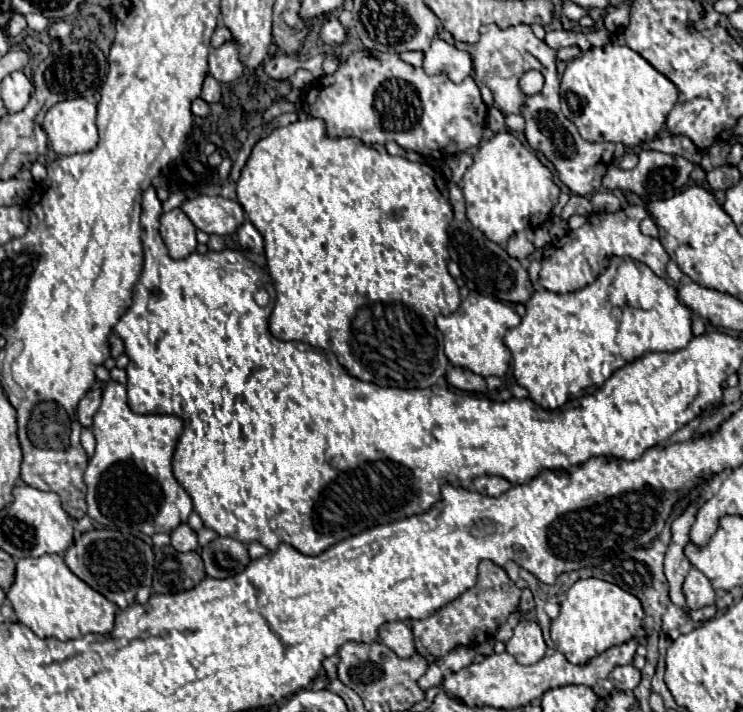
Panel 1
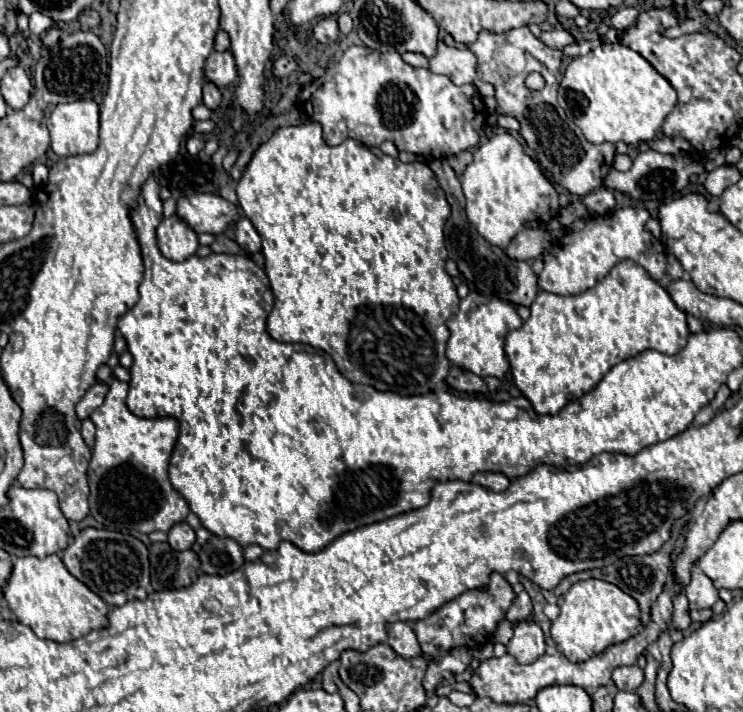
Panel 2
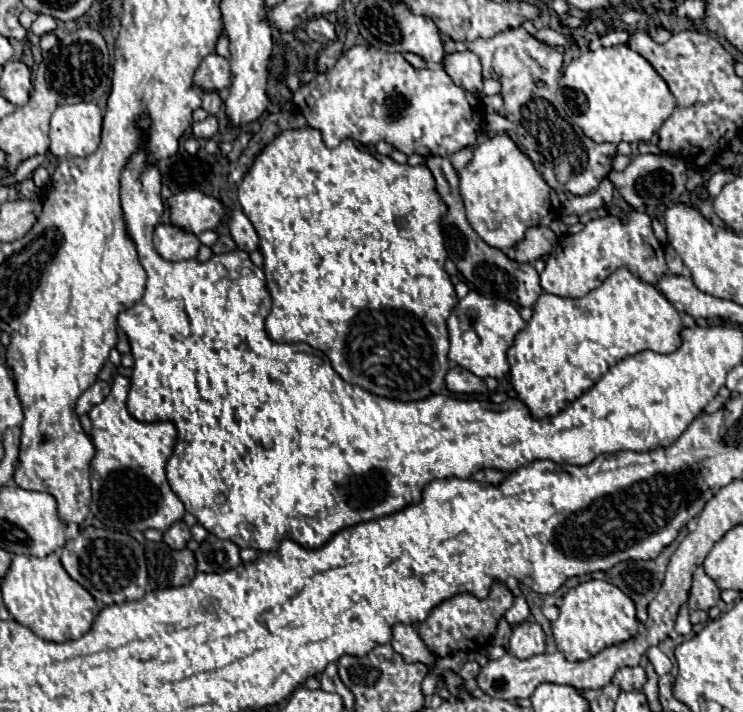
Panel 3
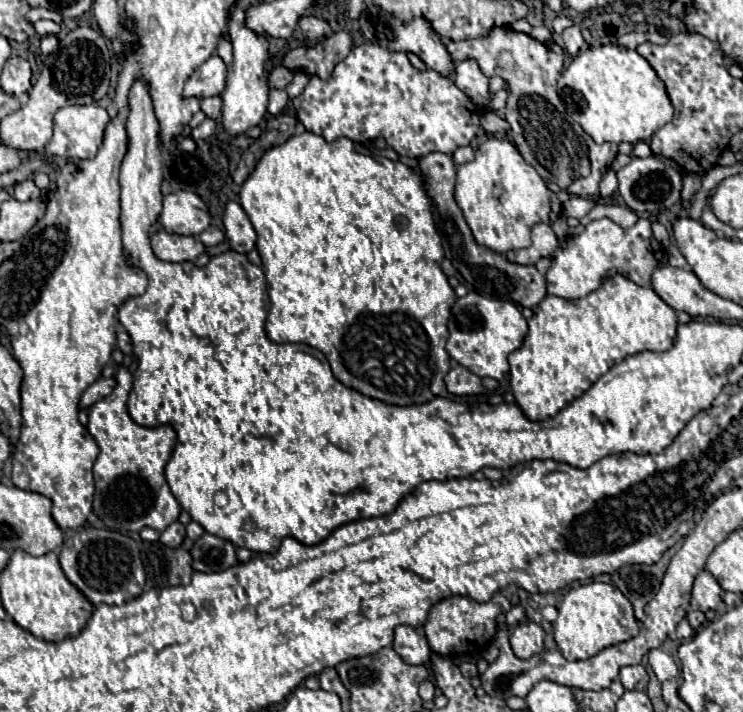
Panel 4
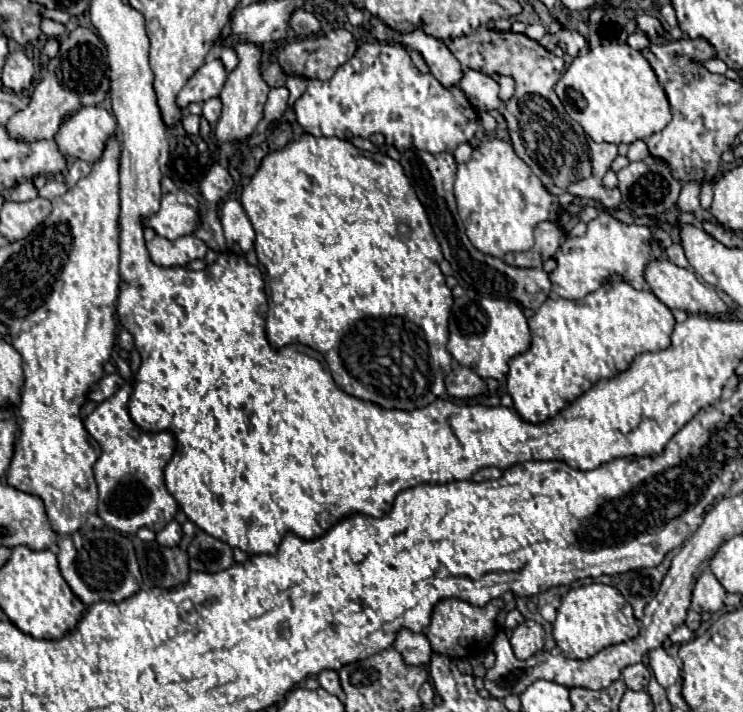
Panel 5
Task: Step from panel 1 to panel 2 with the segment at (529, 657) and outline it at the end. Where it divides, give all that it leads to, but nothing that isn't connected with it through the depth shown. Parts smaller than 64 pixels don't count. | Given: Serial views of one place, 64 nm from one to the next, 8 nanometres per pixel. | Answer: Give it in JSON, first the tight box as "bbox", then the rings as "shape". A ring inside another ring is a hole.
{"bbox":[506,620,544,664],"shape":[[[522,620],[514,626],[514,636],[506,644],[508,654],[512,654],[520,664],[530,664],[544,654],[544,634],[534,620]]]}

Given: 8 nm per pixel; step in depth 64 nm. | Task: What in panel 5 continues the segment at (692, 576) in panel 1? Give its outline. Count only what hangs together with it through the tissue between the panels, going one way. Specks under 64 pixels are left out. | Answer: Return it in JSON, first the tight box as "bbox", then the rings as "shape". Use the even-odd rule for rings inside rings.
{"bbox":[692,570,726,612],"shape":[[[704,570],[700,578],[696,580],[694,592],[692,592],[692,610],[696,612],[718,612],[724,606],[726,590],[716,580],[716,576],[710,570]]]}

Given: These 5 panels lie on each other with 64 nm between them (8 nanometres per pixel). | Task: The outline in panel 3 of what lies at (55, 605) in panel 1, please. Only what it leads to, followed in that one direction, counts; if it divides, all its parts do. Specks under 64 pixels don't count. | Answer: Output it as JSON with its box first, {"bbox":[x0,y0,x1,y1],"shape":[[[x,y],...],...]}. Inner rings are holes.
{"bbox":[2,554,102,642],"shape":[[[48,554],[40,560],[34,556],[14,556],[2,580],[2,598],[16,622],[50,642],[66,642],[68,638],[84,636],[102,610],[94,596],[68,576],[56,554]]]}

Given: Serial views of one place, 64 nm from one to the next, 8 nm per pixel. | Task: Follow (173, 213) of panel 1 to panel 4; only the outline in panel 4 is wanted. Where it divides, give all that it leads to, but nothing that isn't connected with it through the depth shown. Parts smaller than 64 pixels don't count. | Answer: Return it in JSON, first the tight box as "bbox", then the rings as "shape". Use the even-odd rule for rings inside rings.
{"bbox":[152,230,206,262],"shape":[[[158,230],[152,236],[152,250],[160,260],[186,262],[186,260],[196,260],[206,248],[194,236],[180,236],[180,234],[170,234],[166,230]]]}

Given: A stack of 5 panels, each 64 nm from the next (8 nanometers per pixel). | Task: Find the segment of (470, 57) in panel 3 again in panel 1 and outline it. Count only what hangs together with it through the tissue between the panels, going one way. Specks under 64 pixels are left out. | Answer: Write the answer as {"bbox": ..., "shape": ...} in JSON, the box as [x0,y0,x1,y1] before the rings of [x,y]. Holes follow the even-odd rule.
{"bbox":[422,38,472,82],"shape":[[[434,38],[430,48],[424,52],[422,68],[426,74],[446,74],[454,82],[460,82],[472,74],[472,58],[468,52],[462,52],[456,46]]]}

